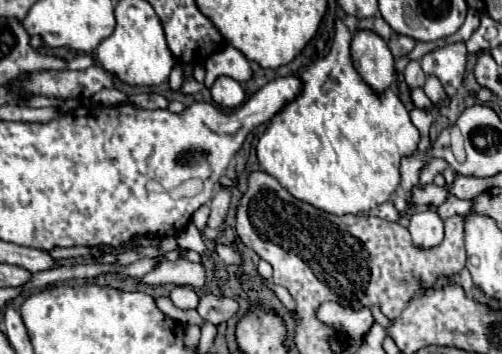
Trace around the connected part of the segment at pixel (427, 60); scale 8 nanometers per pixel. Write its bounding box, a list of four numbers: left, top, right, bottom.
[421,43,467,97]

